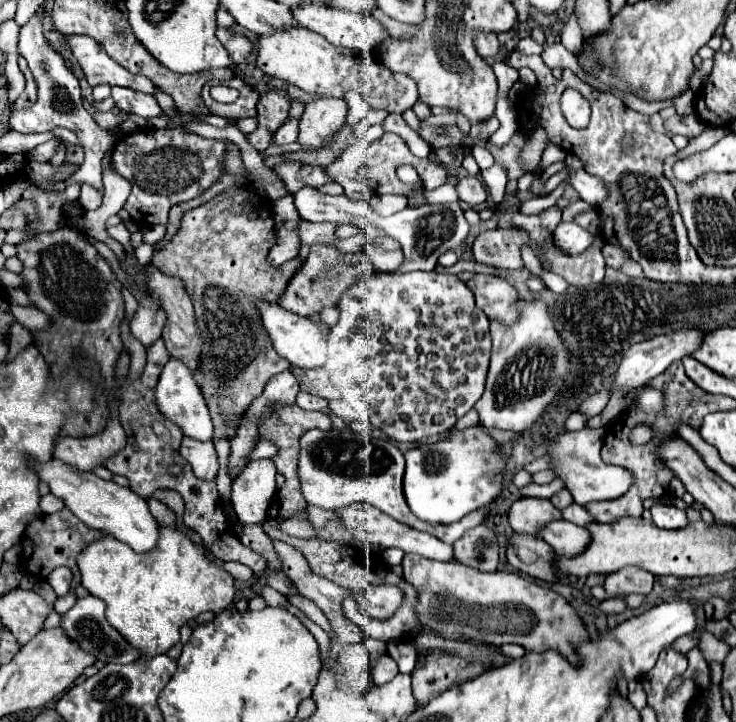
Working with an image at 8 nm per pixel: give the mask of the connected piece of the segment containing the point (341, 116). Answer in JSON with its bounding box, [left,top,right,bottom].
[297,97,347,147]

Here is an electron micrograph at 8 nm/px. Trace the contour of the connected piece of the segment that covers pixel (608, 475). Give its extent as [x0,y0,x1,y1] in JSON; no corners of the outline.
[547,429,631,505]

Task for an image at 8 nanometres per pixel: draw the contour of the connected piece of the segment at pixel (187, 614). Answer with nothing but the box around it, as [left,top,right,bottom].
[77,525,235,659]

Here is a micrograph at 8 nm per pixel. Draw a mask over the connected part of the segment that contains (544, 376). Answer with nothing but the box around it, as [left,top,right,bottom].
[475,301,569,431]

